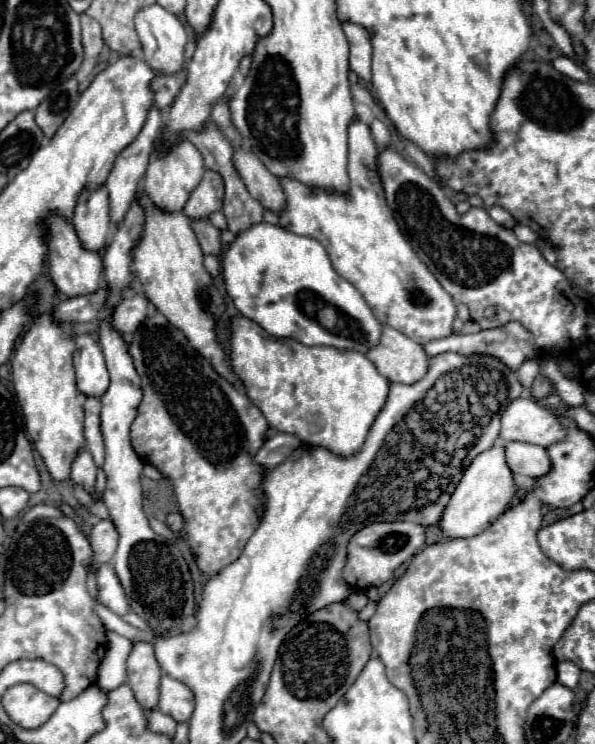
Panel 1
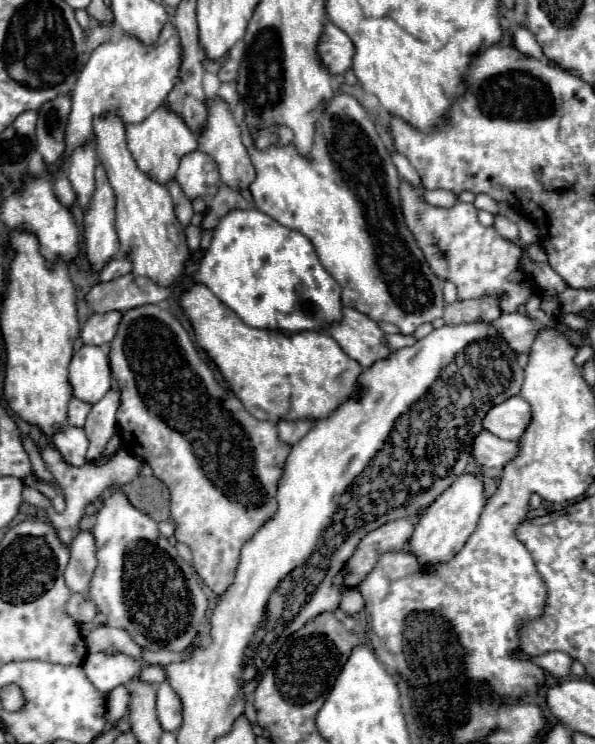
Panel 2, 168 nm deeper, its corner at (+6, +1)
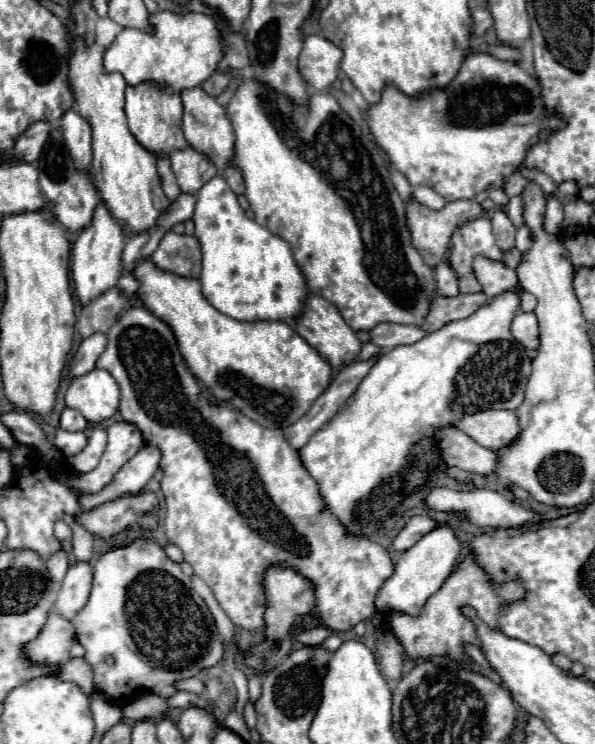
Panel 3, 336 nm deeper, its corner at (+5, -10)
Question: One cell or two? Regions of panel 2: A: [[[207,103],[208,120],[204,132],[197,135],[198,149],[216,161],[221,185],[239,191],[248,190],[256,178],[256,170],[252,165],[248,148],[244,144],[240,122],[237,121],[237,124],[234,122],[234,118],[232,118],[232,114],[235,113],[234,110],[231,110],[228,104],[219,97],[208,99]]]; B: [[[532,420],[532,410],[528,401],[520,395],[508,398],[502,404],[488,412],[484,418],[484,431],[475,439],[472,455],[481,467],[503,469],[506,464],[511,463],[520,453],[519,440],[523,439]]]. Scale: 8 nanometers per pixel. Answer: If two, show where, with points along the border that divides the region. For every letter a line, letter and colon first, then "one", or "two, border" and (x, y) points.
A: one
B: two, border (485, 430), (503, 439), (518, 441)

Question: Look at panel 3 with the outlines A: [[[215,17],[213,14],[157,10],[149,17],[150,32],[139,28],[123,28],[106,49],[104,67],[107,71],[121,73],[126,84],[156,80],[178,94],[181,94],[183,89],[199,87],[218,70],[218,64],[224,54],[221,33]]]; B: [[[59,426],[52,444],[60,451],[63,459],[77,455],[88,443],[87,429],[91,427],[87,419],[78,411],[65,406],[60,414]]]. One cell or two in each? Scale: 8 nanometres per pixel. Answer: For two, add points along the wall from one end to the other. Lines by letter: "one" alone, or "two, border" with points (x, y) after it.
A: one
B: two, border (59, 428), (73, 430), (86, 431)

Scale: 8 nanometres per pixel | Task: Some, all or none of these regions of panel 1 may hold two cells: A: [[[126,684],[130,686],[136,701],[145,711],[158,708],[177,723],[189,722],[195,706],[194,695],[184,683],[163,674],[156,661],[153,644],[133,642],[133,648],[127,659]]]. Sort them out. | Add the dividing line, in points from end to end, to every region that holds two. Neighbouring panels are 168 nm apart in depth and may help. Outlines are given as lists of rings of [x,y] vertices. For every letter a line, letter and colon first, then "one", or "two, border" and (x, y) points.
A: two, border (163, 674), (160, 678), (157, 707)

